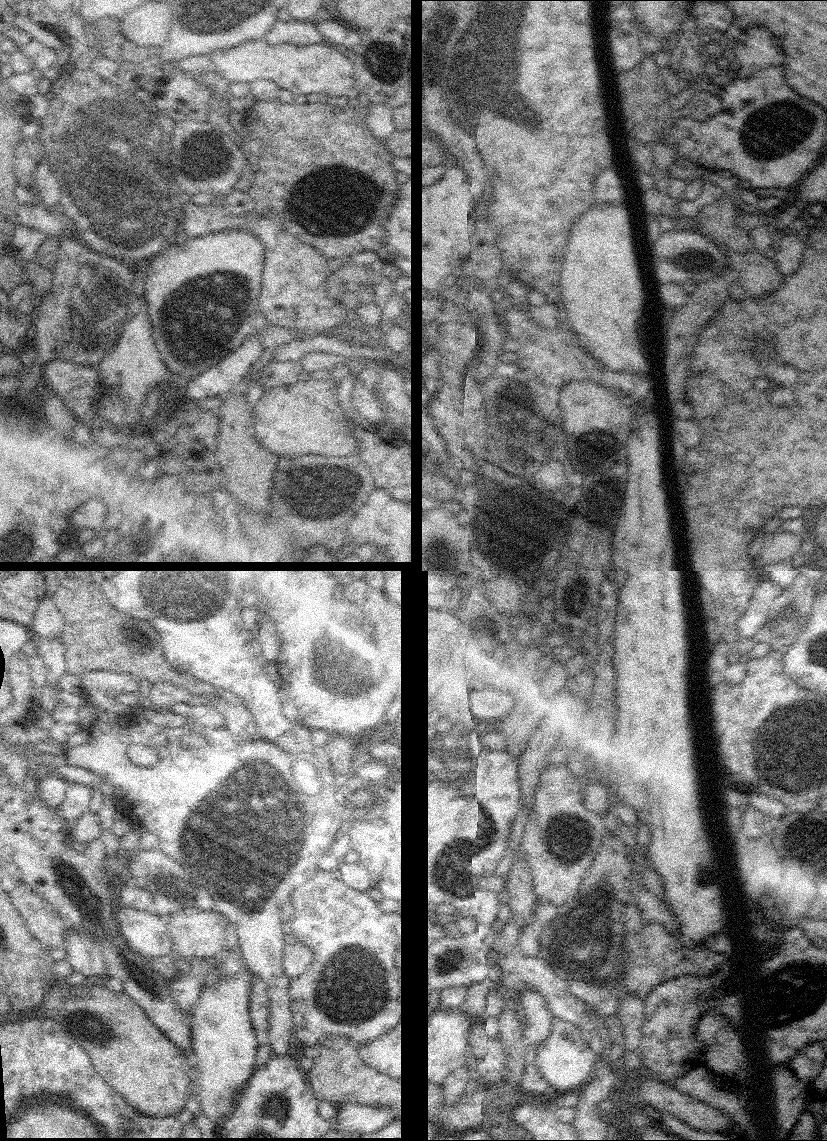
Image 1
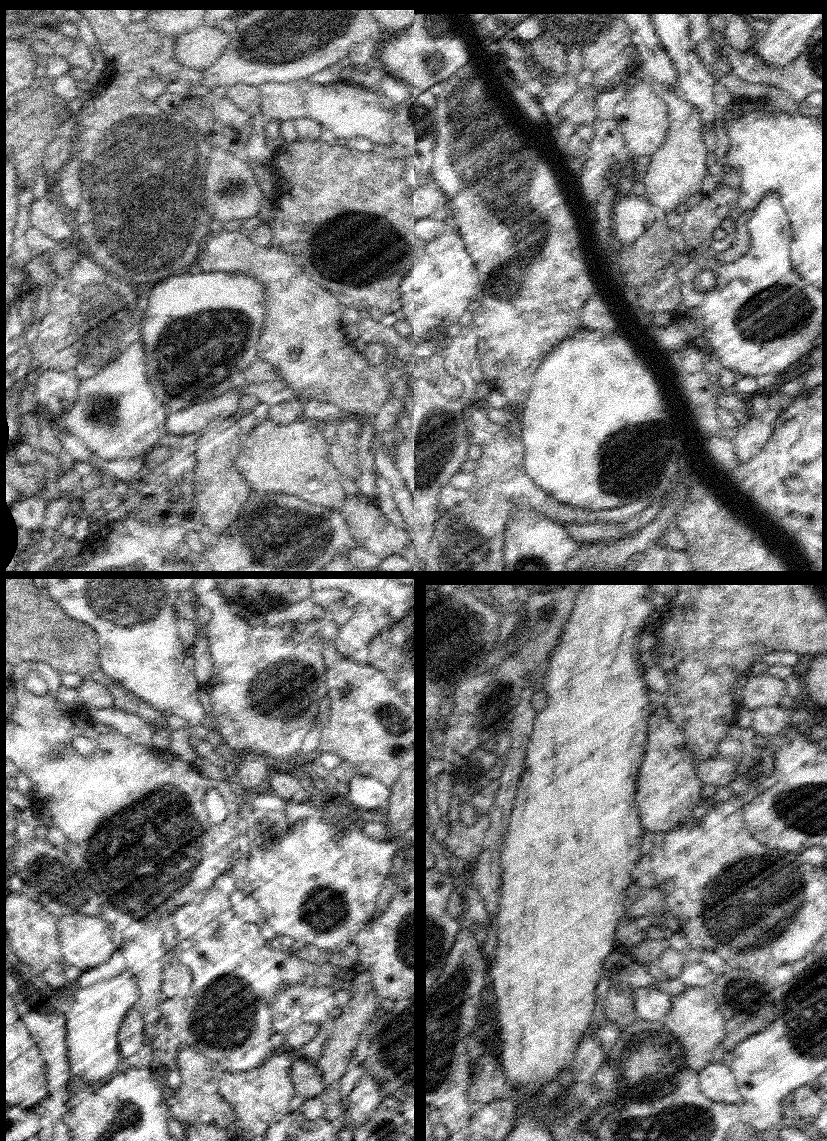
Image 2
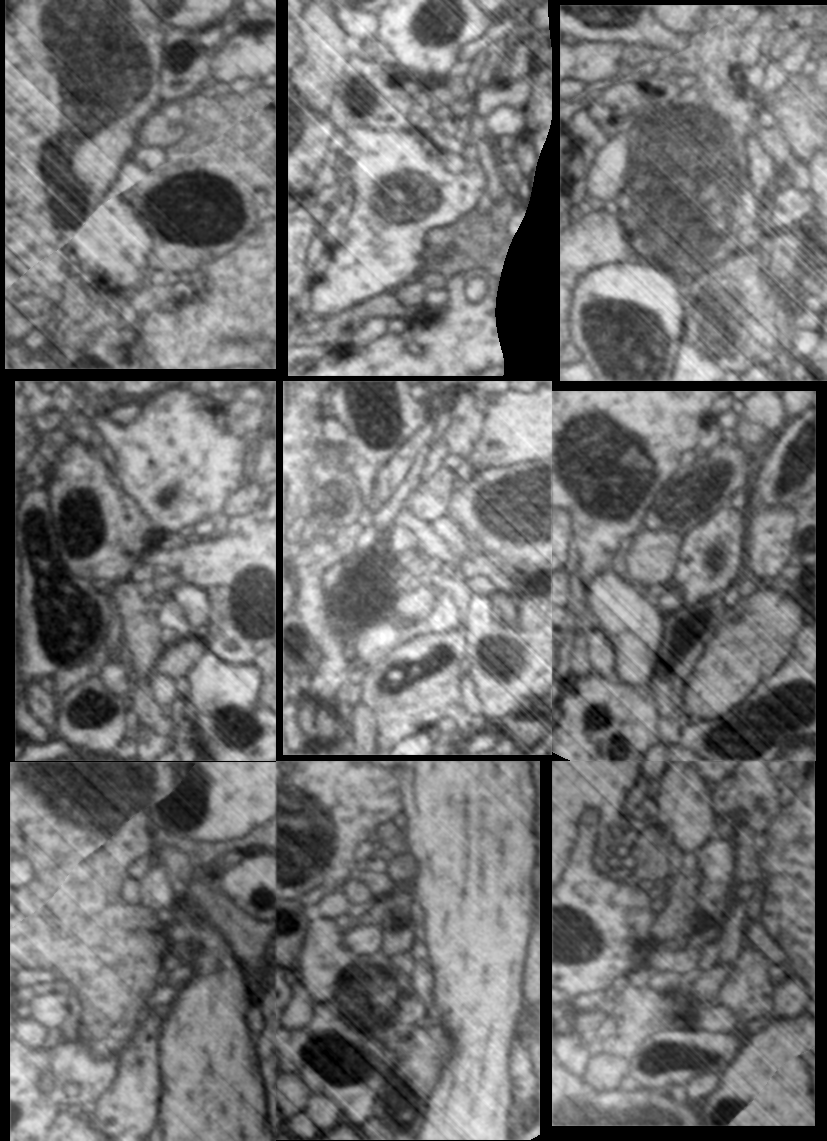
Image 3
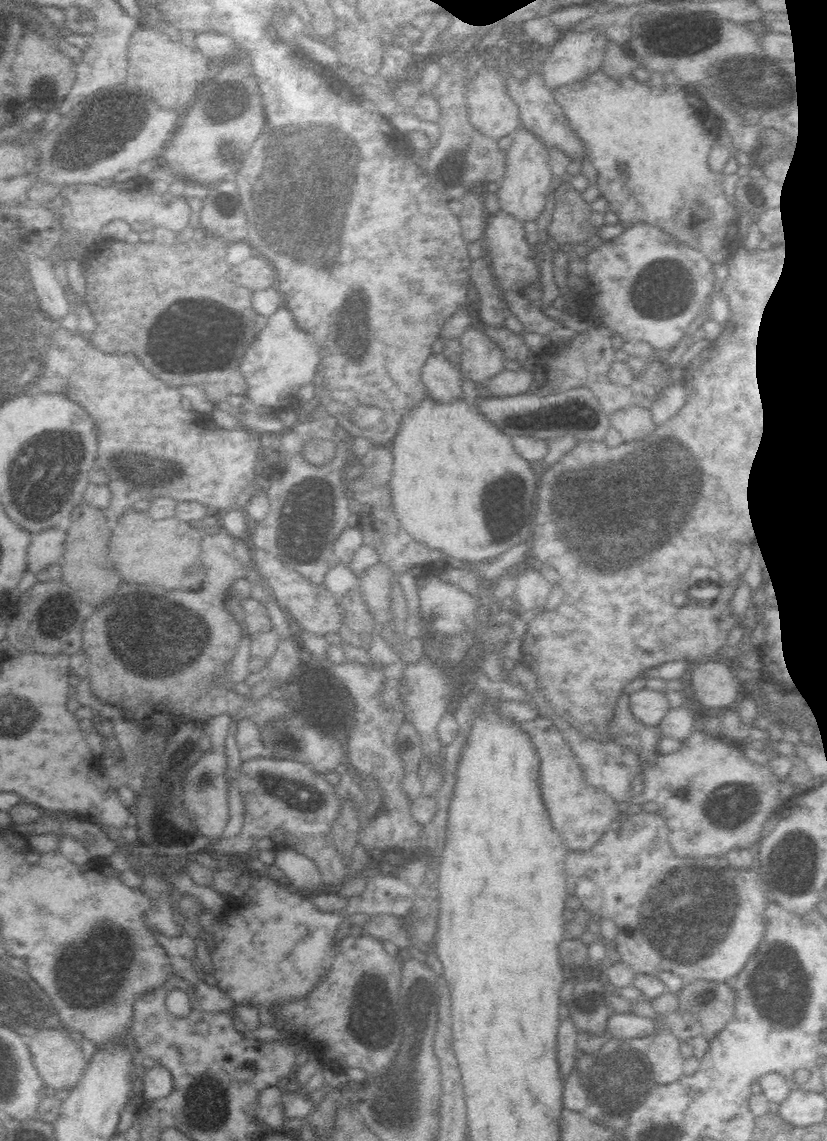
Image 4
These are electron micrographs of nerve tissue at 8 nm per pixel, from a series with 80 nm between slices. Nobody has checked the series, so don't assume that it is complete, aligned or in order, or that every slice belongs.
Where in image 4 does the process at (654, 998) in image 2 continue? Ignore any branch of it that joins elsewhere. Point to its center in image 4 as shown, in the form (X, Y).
(626, 1027)

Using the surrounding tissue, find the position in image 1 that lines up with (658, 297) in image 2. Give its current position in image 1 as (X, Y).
(663, 129)

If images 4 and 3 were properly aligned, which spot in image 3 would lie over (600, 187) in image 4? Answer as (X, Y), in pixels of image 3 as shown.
(614, 830)

